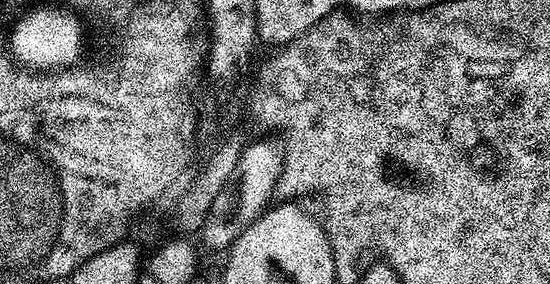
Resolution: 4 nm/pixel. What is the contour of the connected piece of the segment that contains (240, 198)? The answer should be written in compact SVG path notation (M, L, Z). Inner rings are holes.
M265 137L258 143L251 142L244 148L241 160L238 163L236 175L228 188L215 197L214 204L211 205L207 218L204 220L205 239L213 247L228 249L232 247L234 241L252 225L260 215L270 206L277 190L277 182L281 180L281 170L285 164L285 152L282 144L277 143L276 138Z

